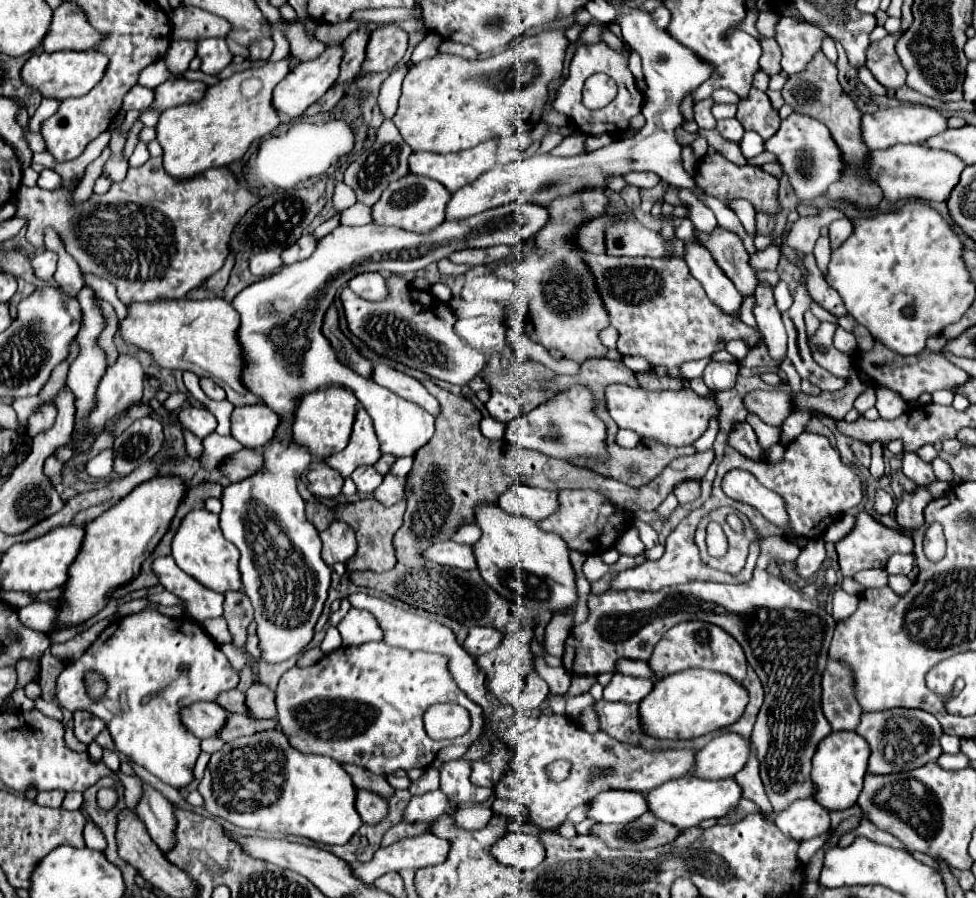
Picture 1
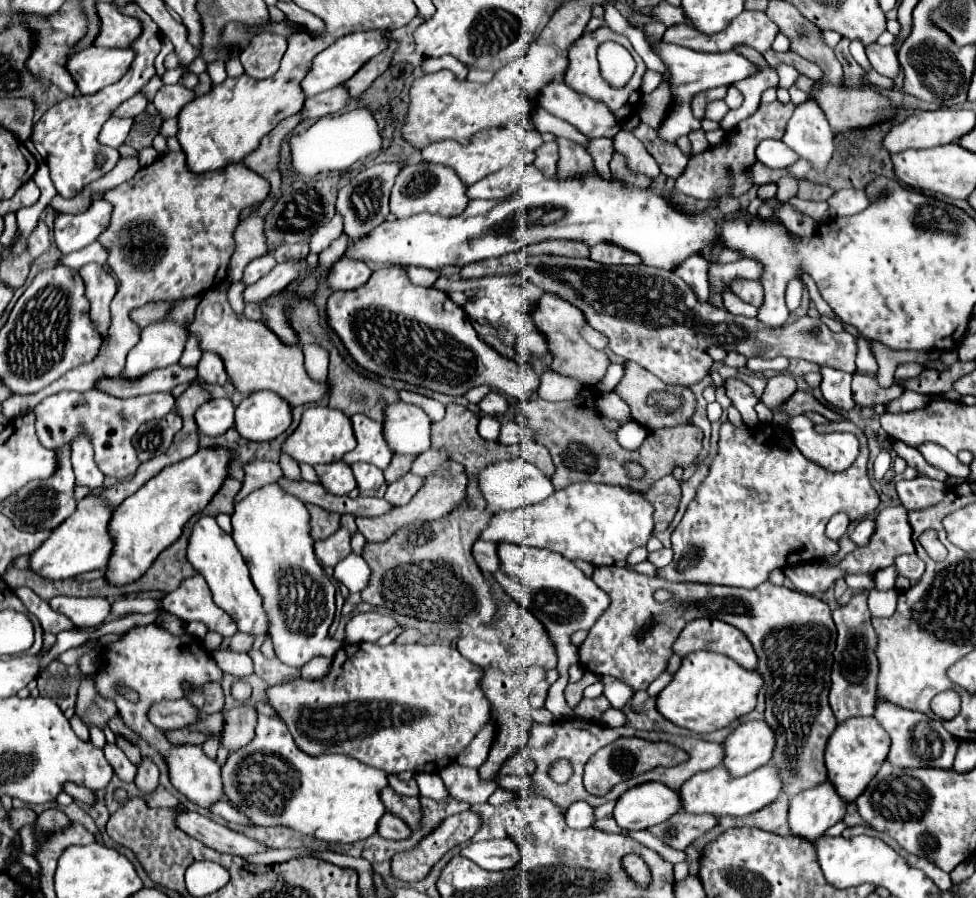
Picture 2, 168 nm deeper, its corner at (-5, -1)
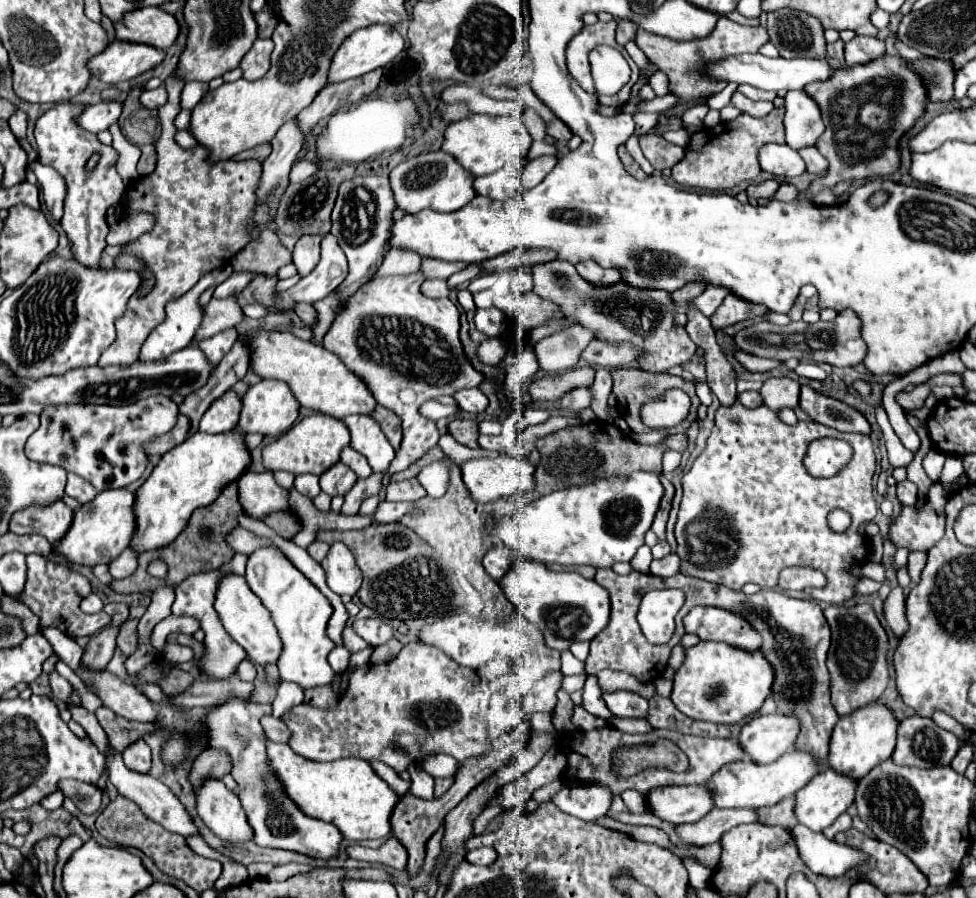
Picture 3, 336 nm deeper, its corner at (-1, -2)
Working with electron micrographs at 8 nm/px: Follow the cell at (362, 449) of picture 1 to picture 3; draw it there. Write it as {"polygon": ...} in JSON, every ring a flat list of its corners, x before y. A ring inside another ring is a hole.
{"polygon":[[348,415,344,423,352,435,350,447,368,459,374,473,386,473,394,459,394,449,378,423,370,415]]}

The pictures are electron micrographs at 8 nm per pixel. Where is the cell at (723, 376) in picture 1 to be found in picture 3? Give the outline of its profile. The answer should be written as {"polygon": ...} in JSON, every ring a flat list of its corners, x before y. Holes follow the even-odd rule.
{"polygon":[[744,391,738,395,738,401,746,407,746,409,754,409,758,405,762,405,762,399,760,399,760,393,758,391]]}

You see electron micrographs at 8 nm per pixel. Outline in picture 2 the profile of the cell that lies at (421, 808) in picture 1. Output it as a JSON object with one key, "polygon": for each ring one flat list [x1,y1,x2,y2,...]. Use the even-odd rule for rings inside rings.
{"polygon":[[414,774,414,780,418,782,420,796,428,796,434,800,444,800,448,796,448,790,440,778,440,774]]}

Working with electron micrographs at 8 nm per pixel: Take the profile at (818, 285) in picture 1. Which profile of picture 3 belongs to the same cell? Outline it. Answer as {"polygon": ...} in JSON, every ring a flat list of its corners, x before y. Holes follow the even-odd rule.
{"polygon":[[884,55,882,59,876,59,866,67,848,67,844,71,836,71,828,81,810,83,808,87,804,87,804,91,818,103,822,111,826,131,822,139,818,139,816,147,830,165,824,177,814,179,806,191,798,193,798,199,812,199,814,195,818,195,818,191,830,189,840,181,860,181,892,175,900,165,898,139,920,119,926,105,926,91,922,91,922,83,918,83,918,77,906,67,904,59,896,59,890,55]]}

